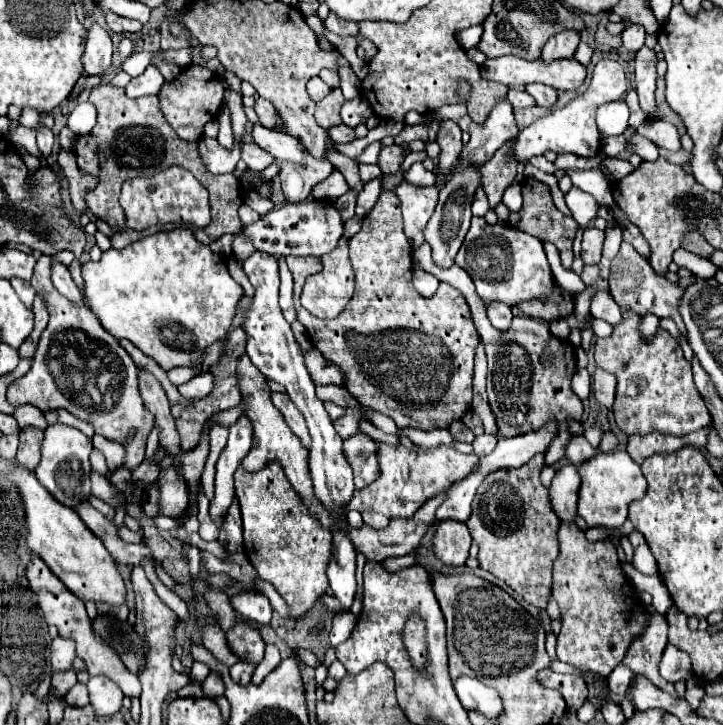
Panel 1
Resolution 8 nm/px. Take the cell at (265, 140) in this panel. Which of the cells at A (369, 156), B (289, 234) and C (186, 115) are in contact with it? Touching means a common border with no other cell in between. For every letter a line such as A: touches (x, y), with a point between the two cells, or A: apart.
A: apart
B: apart
C: apart

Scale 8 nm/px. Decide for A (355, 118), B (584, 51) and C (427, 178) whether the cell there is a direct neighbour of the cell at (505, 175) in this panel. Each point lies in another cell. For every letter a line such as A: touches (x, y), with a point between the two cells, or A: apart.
A: apart
B: apart
C: apart

